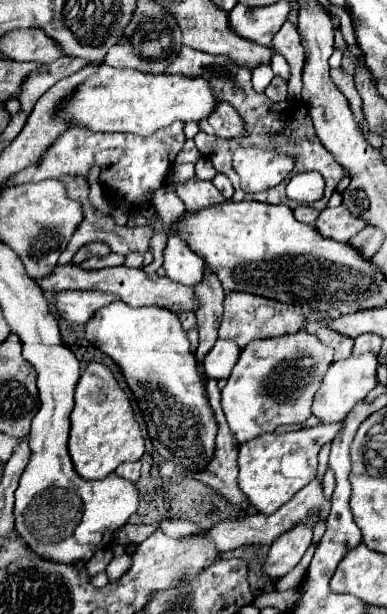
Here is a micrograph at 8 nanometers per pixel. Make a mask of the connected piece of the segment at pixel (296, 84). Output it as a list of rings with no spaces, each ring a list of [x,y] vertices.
[[[291,21],[283,23],[283,29],[275,35],[273,41],[275,53],[283,55],[291,67],[289,75],[289,97],[299,97],[301,95],[301,73],[305,65],[305,51],[297,33],[297,27]]]

